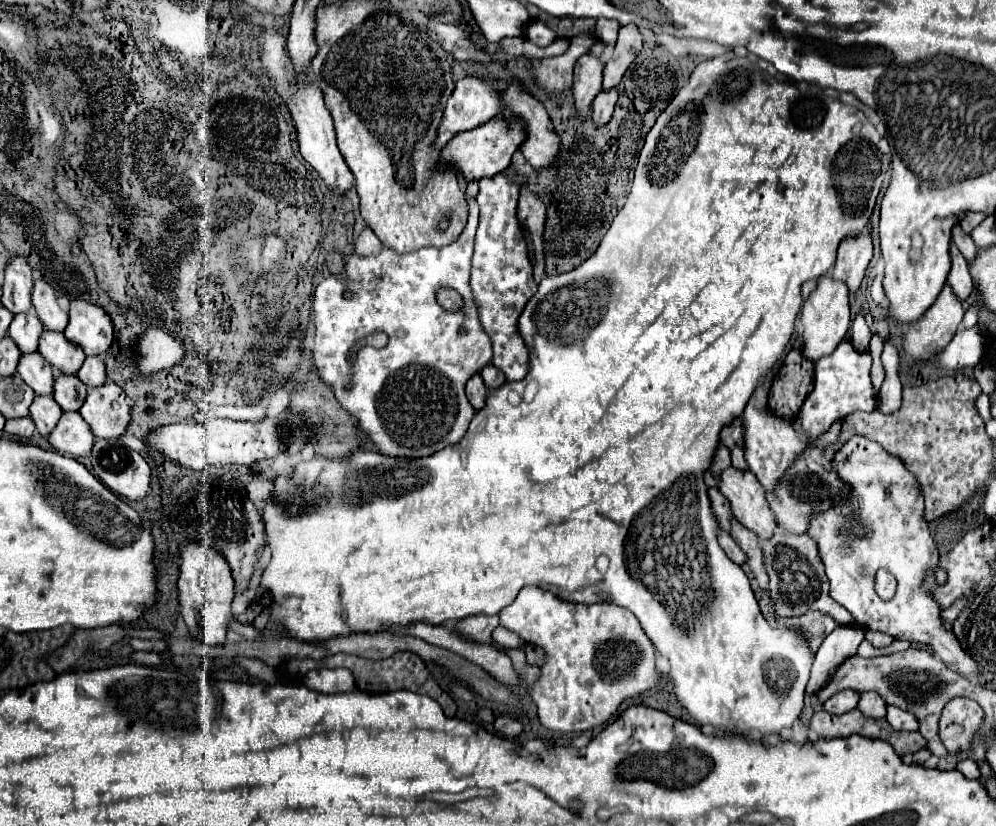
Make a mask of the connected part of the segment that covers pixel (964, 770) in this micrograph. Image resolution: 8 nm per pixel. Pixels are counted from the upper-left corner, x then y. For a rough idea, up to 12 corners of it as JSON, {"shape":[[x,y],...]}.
{"shape":[[972,758],[960,761],[956,769],[968,779],[979,779],[979,766]]}

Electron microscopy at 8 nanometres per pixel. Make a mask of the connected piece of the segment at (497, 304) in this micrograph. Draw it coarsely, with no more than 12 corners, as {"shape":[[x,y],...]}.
{"shape":[[479,182],[471,270],[493,366],[529,372],[517,330],[537,292],[517,220],[519,184]]}

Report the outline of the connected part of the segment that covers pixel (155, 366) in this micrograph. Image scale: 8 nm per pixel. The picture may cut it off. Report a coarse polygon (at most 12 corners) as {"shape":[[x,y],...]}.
{"shape":[[149,328],[139,340],[139,370],[149,376],[183,358],[183,346]]}

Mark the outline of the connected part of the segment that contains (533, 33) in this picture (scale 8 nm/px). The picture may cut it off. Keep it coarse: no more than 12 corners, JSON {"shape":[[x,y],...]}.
{"shape":[[531,20],[525,38],[535,46],[549,46],[557,38],[543,22]]}

